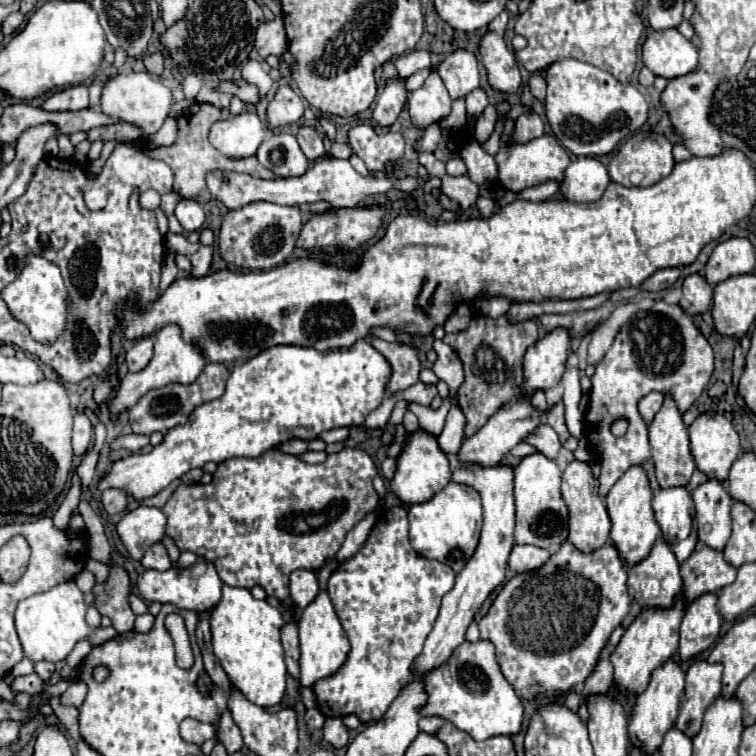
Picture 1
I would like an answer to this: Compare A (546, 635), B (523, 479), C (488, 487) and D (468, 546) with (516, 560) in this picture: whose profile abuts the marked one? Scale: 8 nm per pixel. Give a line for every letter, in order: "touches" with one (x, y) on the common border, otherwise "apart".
A: touches (534, 569)
B: touches (533, 545)
C: touches (509, 556)
D: apart

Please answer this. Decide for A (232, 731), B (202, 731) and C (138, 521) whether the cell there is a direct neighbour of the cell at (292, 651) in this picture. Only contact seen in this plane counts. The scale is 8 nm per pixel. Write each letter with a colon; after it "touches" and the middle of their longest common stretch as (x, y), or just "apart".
A: apart
B: apart
C: apart

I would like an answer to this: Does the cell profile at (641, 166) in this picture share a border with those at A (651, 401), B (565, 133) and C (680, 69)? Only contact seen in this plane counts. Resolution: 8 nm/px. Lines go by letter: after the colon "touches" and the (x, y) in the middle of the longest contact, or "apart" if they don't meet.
A: apart
B: touches (629, 136)
C: apart

